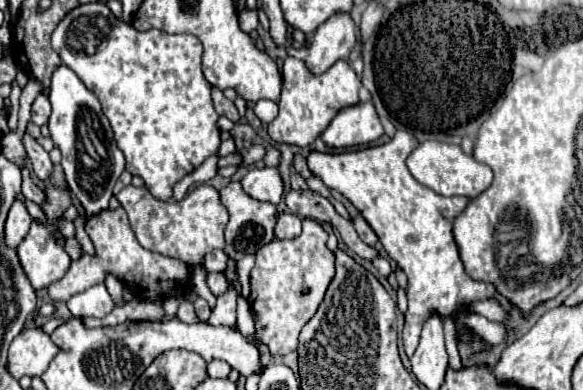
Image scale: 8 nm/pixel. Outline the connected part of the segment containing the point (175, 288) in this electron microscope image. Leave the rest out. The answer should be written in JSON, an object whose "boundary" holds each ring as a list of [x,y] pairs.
{"boundary":[[[123,208],[103,210],[103,212],[95,214],[95,216],[91,216],[87,220],[87,224],[85,224],[85,230],[87,230],[87,234],[91,236],[91,240],[95,244],[97,258],[91,258],[91,256],[85,254],[83,258],[71,262],[69,272],[61,280],[49,284],[49,288],[47,288],[49,298],[53,302],[67,302],[73,294],[83,292],[83,290],[87,290],[87,288],[91,288],[95,284],[101,284],[105,274],[109,274],[109,272],[113,276],[117,276],[119,280],[123,278],[133,288],[135,294],[139,294],[141,298],[147,298],[147,300],[161,300],[165,296],[183,292],[185,288],[181,288],[181,286],[189,284],[191,268],[187,264],[175,260],[175,258],[167,258],[163,254],[155,254],[151,250],[145,250],[137,242],[135,234],[133,234],[133,230],[129,226],[129,218],[127,218]]]}

